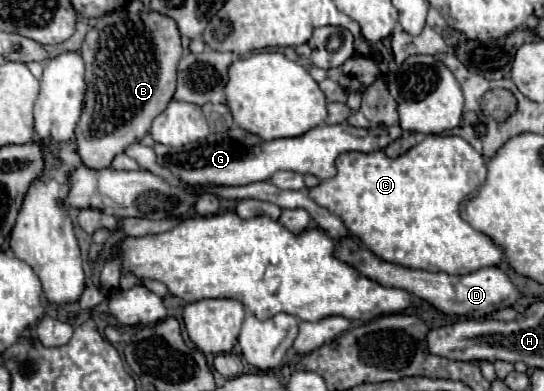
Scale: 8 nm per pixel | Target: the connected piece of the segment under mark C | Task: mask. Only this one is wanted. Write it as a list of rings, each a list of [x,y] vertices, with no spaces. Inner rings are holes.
[[[426,136],[420,144],[412,146],[398,158],[388,158],[382,150],[368,154],[340,154],[340,158],[336,158],[336,176],[320,180],[318,186],[308,188],[308,196],[316,204],[340,216],[348,232],[386,262],[396,262],[400,266],[428,272],[470,274],[472,270],[480,270],[484,266],[498,266],[502,258],[500,248],[486,234],[462,222],[458,214],[460,202],[472,190],[480,188],[484,178],[486,160],[476,150],[472,150],[468,142],[458,136]]]

